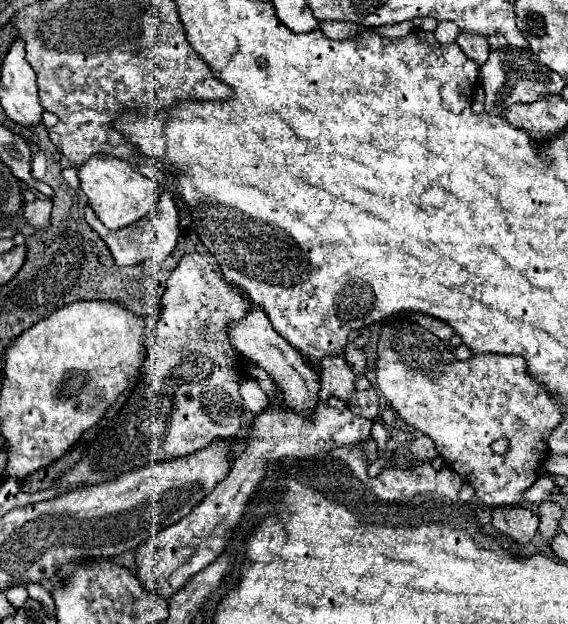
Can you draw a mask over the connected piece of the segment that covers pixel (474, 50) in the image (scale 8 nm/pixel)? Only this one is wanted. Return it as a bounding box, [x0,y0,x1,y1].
[455,33,489,65]

